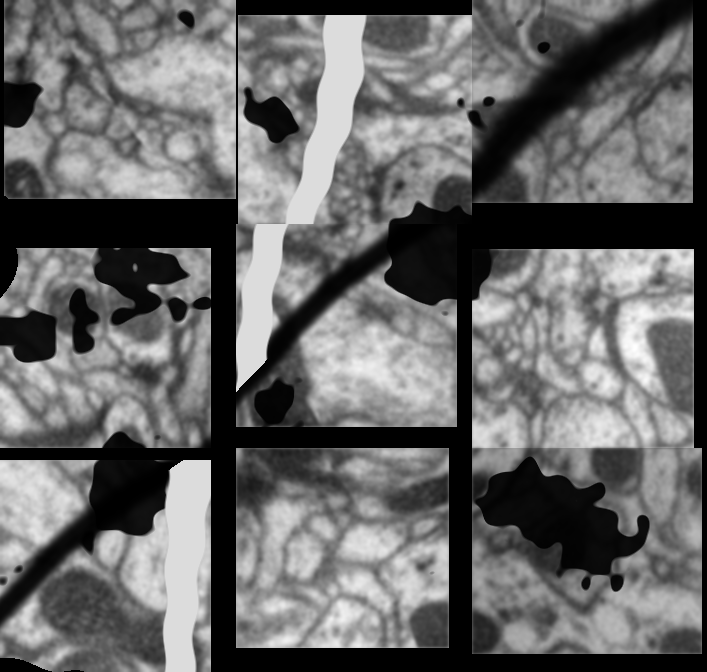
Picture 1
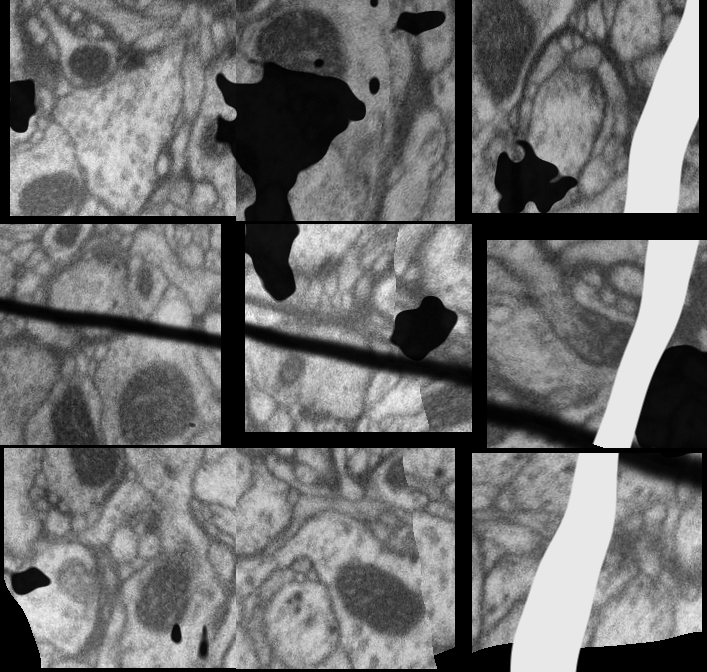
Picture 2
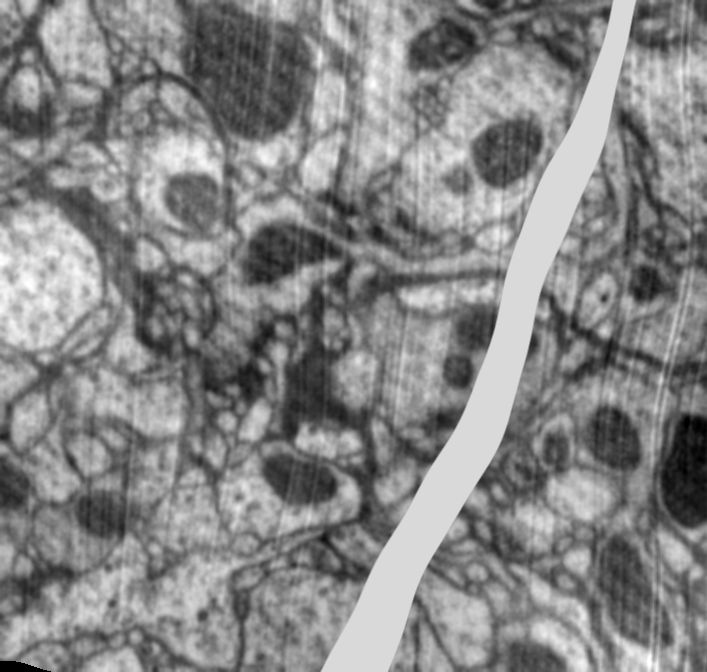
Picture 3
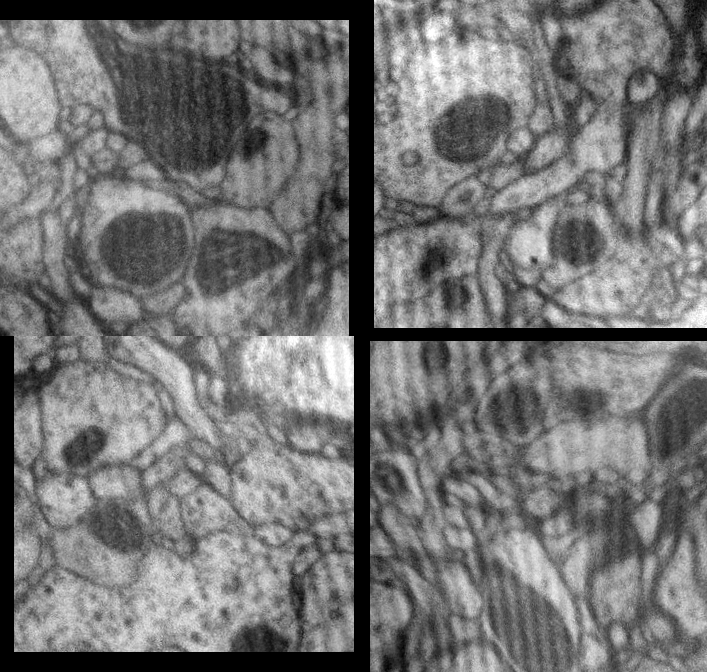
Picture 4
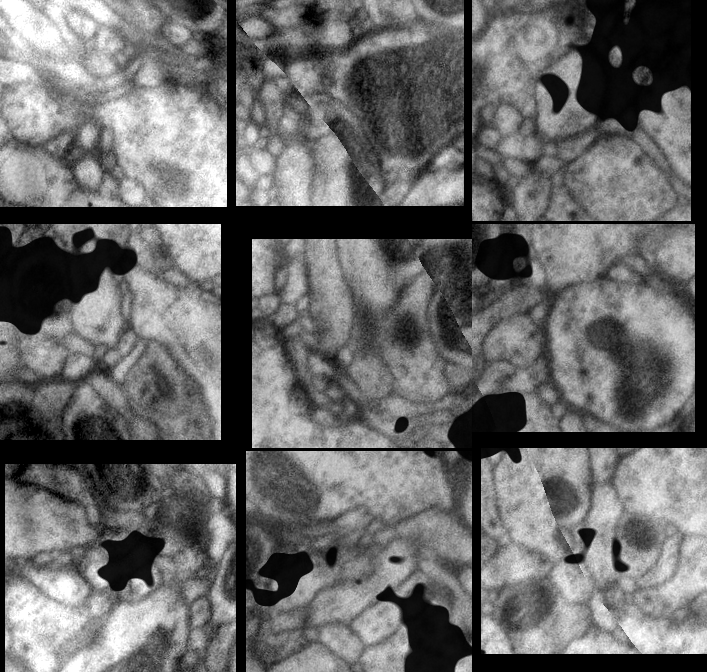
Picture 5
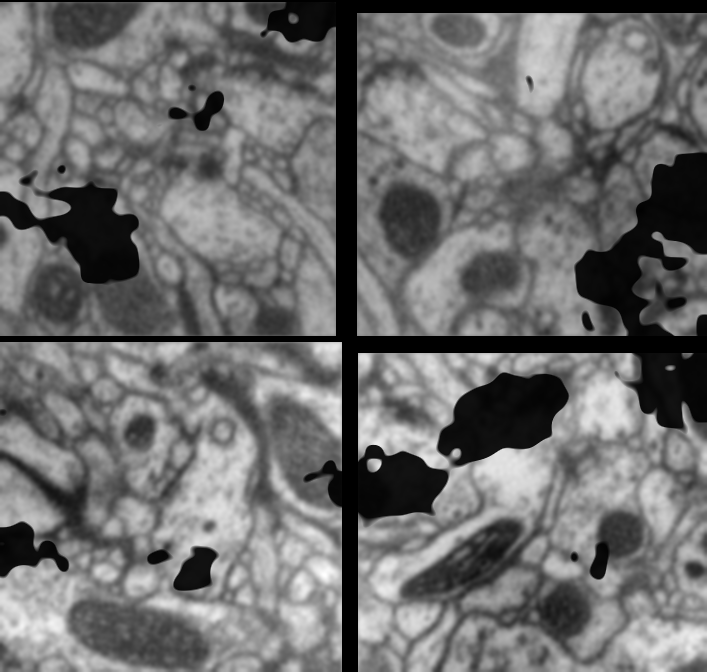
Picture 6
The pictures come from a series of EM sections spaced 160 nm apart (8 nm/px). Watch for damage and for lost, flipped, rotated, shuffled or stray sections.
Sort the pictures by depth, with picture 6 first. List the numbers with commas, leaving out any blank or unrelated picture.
6, 1, 5, 4, 3, 2

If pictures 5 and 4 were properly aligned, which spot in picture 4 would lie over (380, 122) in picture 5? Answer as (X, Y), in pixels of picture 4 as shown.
(217, 136)

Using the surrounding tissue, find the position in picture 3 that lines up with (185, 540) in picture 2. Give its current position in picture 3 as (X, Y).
(611, 559)

